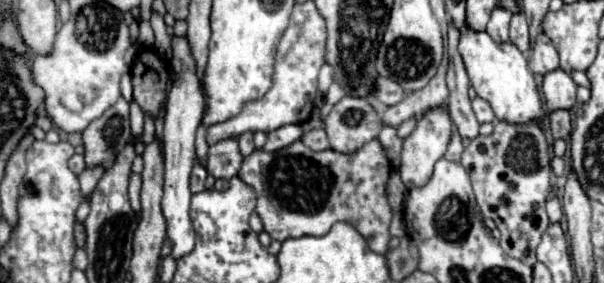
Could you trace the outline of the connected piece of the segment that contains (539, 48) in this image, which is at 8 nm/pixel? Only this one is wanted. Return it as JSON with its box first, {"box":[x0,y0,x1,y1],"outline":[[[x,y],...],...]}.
{"box":[528,34,560,76],"outline":[[[546,34],[536,36],[534,48],[530,50],[528,58],[530,58],[530,70],[538,76],[544,76],[544,74],[560,68],[558,52]]]}

